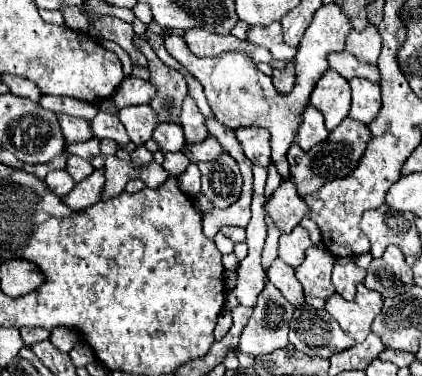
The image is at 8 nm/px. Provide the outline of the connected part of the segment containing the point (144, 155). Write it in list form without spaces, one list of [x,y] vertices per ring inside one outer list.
[[[139,146],[139,148],[135,148],[131,152],[131,160],[133,160],[133,164],[137,162],[137,166],[145,166],[145,164],[149,164],[153,160],[153,154],[145,146]]]

